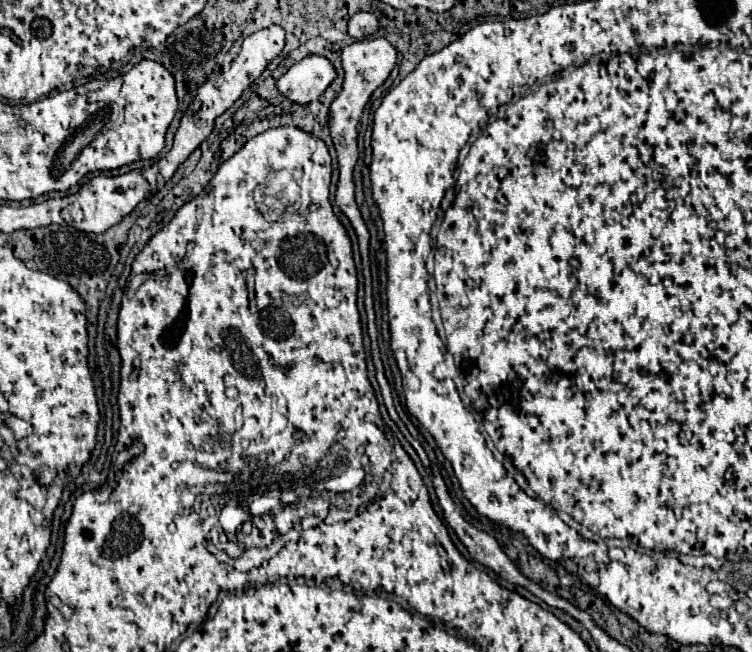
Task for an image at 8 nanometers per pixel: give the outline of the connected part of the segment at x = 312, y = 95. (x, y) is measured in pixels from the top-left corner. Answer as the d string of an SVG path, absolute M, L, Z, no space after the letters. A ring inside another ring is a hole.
M311 54L293 64L287 74L277 80L277 88L291 102L309 104L329 88L335 76L335 68L327 58Z

